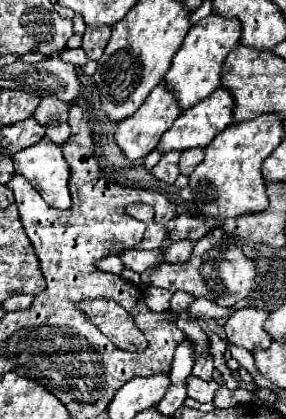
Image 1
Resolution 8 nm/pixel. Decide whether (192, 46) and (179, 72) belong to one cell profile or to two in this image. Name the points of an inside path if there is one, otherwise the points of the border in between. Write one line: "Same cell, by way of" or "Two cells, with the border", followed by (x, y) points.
Same cell, by way of (183, 59)

